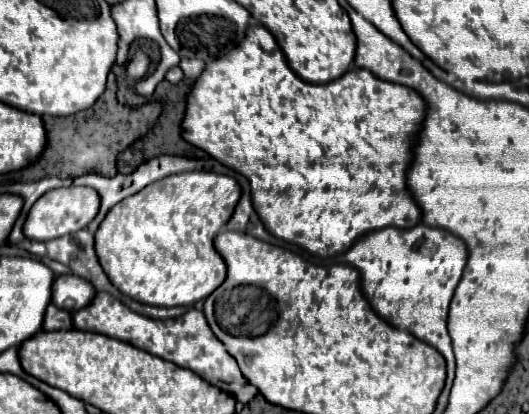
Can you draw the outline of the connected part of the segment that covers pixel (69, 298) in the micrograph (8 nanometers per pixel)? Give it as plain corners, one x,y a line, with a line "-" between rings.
64,274
64,276
56,278
52,302
58,308
76,312
76,310
86,308
94,296
96,296
96,288
92,288
92,284
88,284
88,280
80,280
80,276

